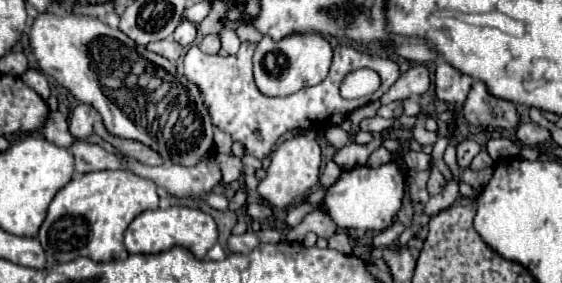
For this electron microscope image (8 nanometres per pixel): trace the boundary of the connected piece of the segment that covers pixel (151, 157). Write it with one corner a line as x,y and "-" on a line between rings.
100,118
94,122
94,132
100,134
106,142
110,142
120,154
130,156
130,158
136,158
136,160
142,162
142,164
148,164
148,166
160,166
160,164
164,162
164,160
160,158
160,154
156,154
156,150
148,150
148,146
144,146
142,142
132,142
132,140
118,138
118,136
110,134
110,132
106,130
106,126
102,124

